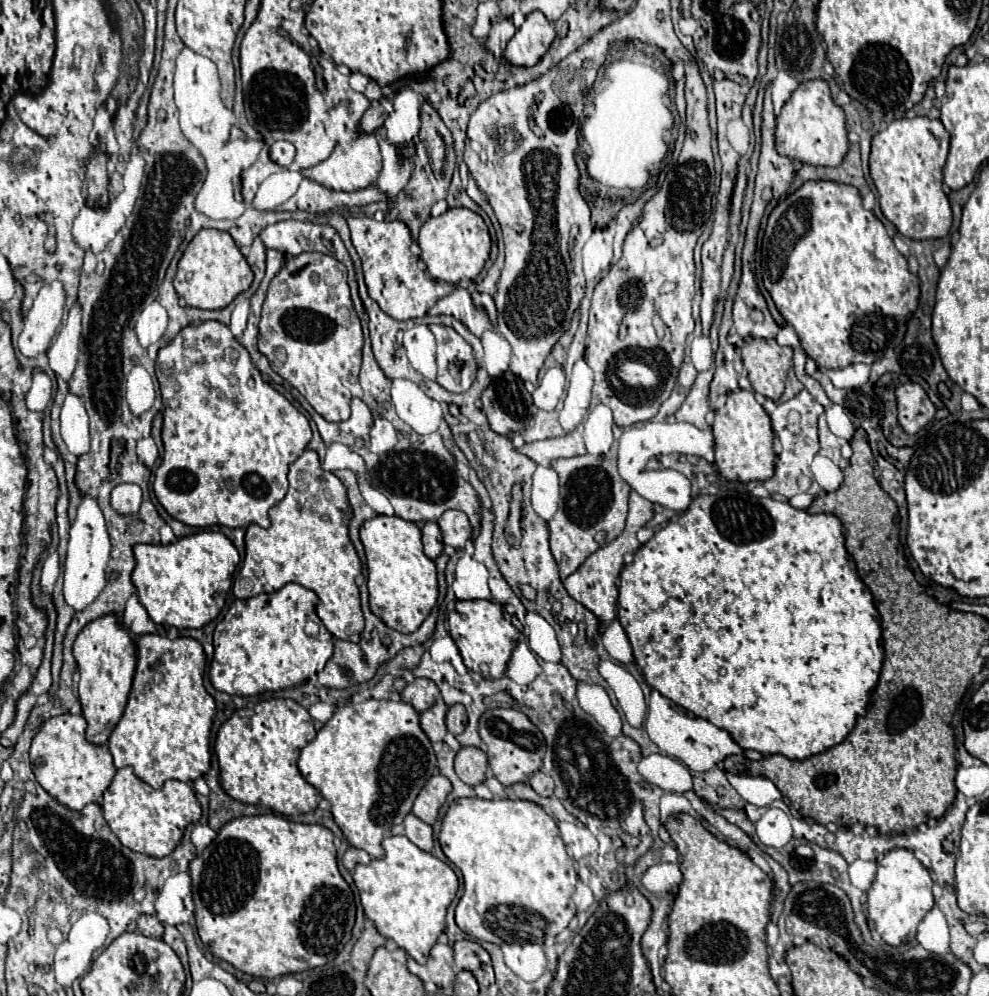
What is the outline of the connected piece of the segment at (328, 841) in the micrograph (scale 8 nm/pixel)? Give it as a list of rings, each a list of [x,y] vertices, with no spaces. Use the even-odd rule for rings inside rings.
[[[263,814],[263,816],[241,816],[231,822],[227,822],[217,838],[203,850],[203,854],[195,856],[193,862],[189,864],[189,874],[191,874],[191,886],[193,886],[193,902],[195,902],[195,918],[197,918],[197,934],[201,942],[209,948],[209,952],[235,966],[237,970],[257,976],[257,978],[267,978],[273,980],[277,976],[285,974],[295,974],[295,972],[305,972],[317,966],[323,966],[343,950],[345,942],[351,938],[351,928],[355,922],[355,898],[349,888],[349,884],[343,880],[337,868],[337,858],[335,858],[335,846],[333,846],[333,834],[325,826],[319,824],[299,824],[291,822],[283,816],[277,814]]]

